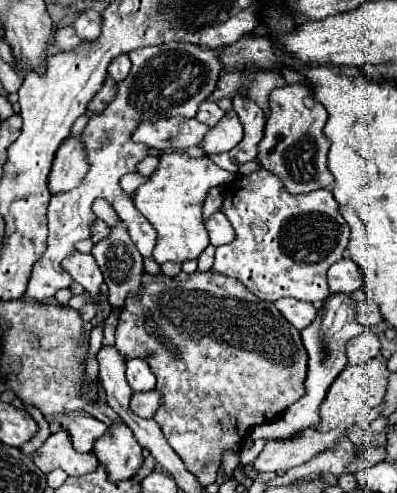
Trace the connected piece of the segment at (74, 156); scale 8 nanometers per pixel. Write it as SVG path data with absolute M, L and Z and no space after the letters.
M70 135L56 151L56 159L48 177L48 187L52 193L76 189L82 177L88 173L88 153L84 153L84 141L80 135Z

